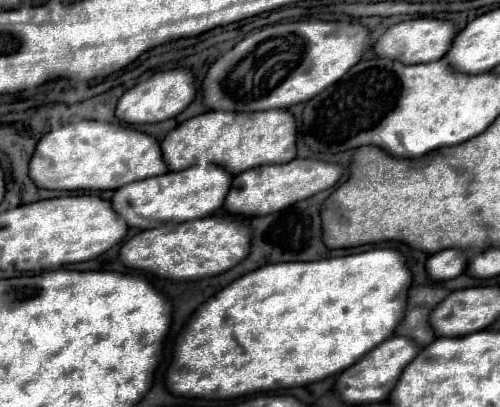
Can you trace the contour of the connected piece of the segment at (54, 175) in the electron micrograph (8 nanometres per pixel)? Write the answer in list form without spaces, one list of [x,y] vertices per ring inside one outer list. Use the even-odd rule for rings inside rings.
[[[74,120],[40,138],[30,160],[30,178],[48,190],[118,190],[122,184],[168,172],[160,142],[118,122]]]

